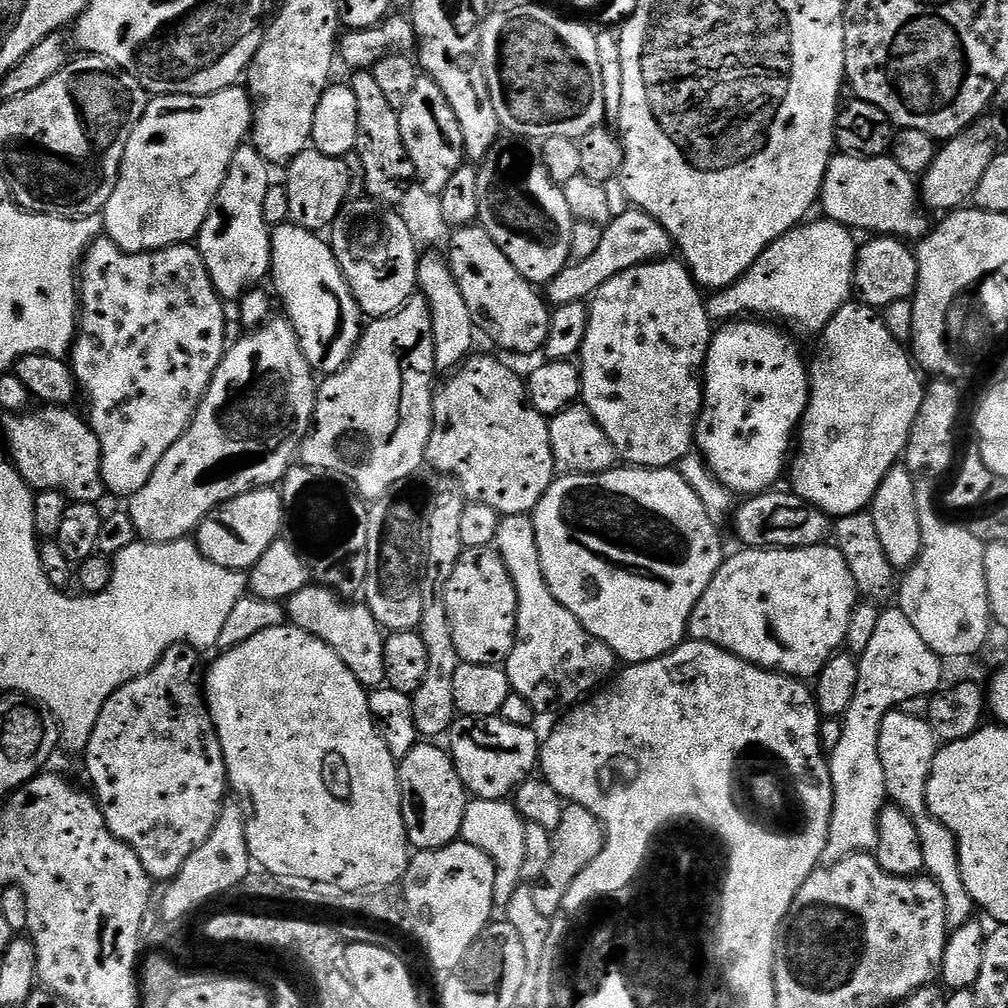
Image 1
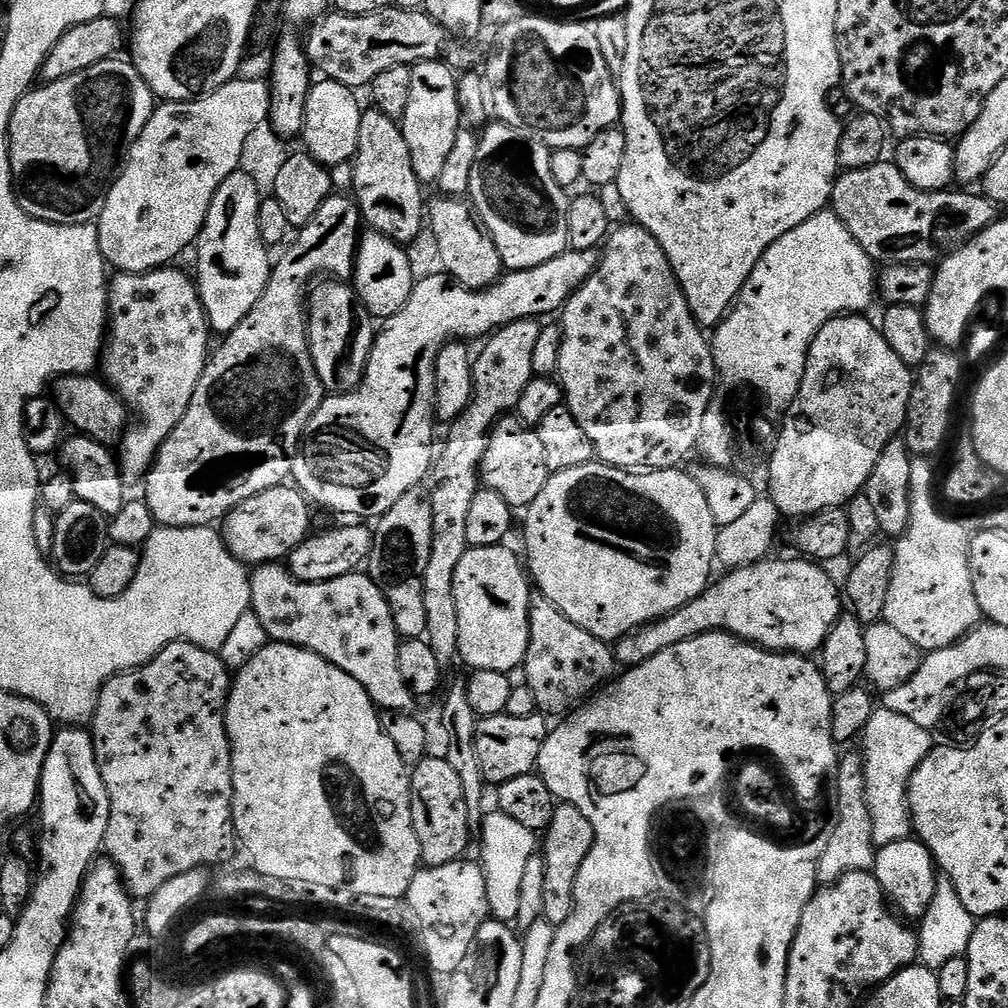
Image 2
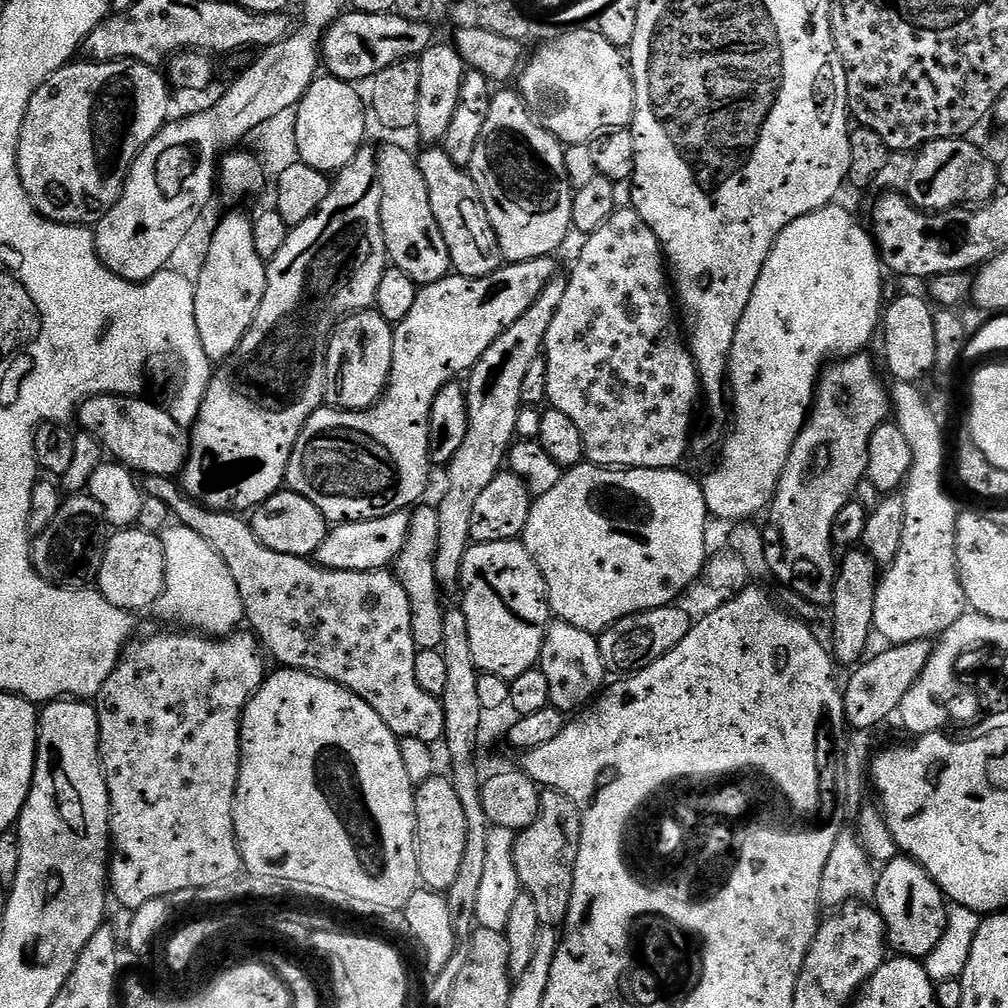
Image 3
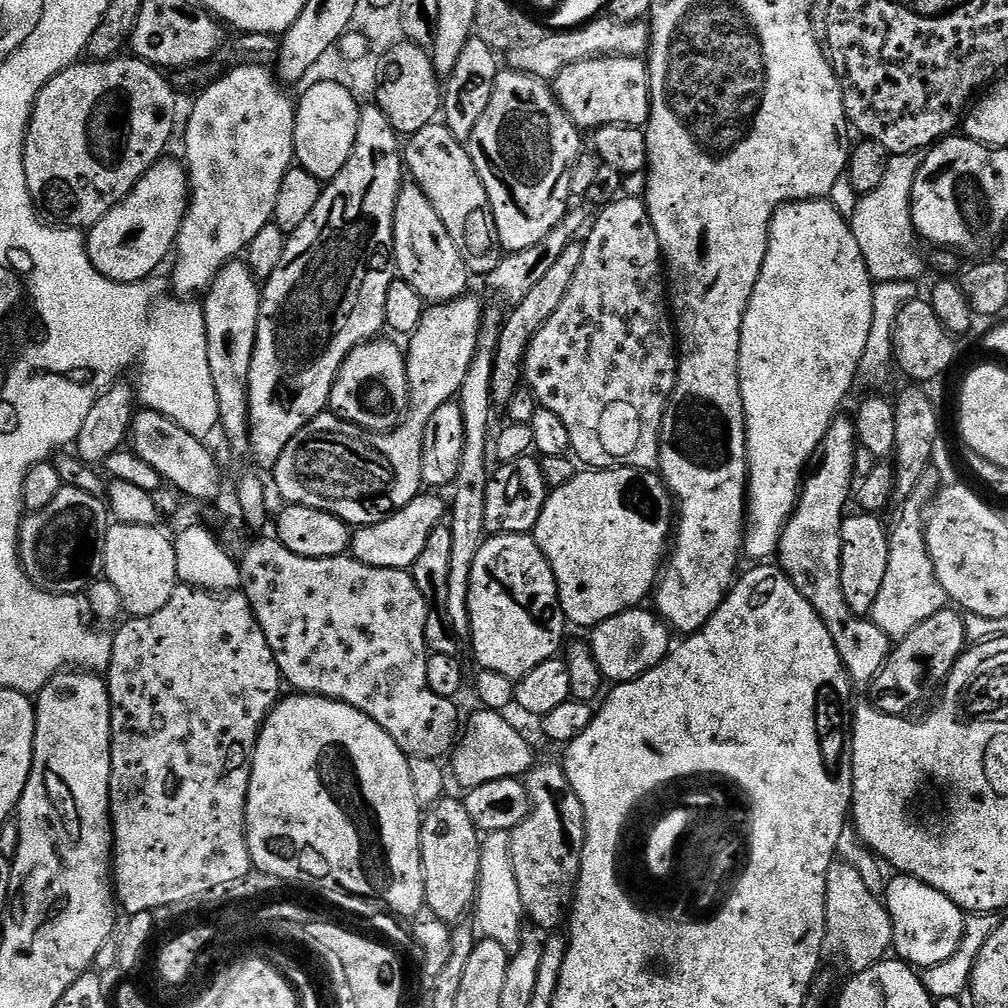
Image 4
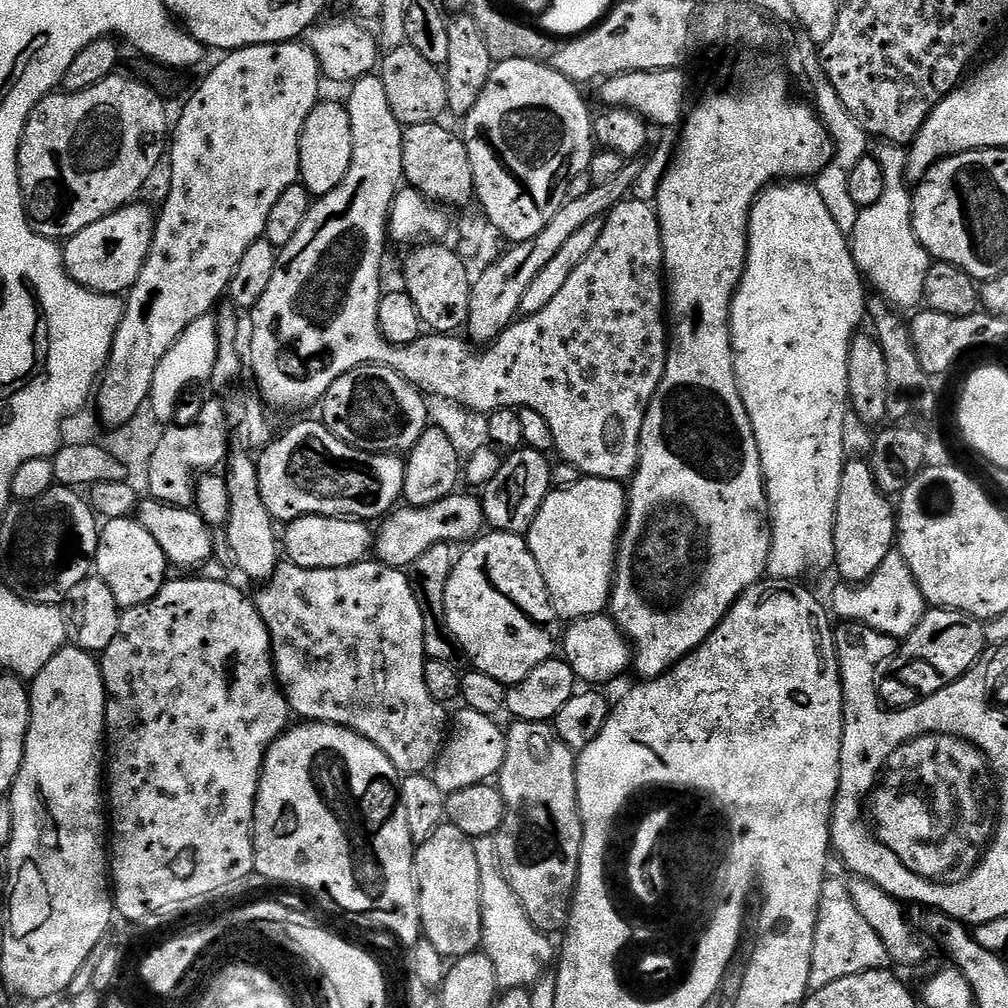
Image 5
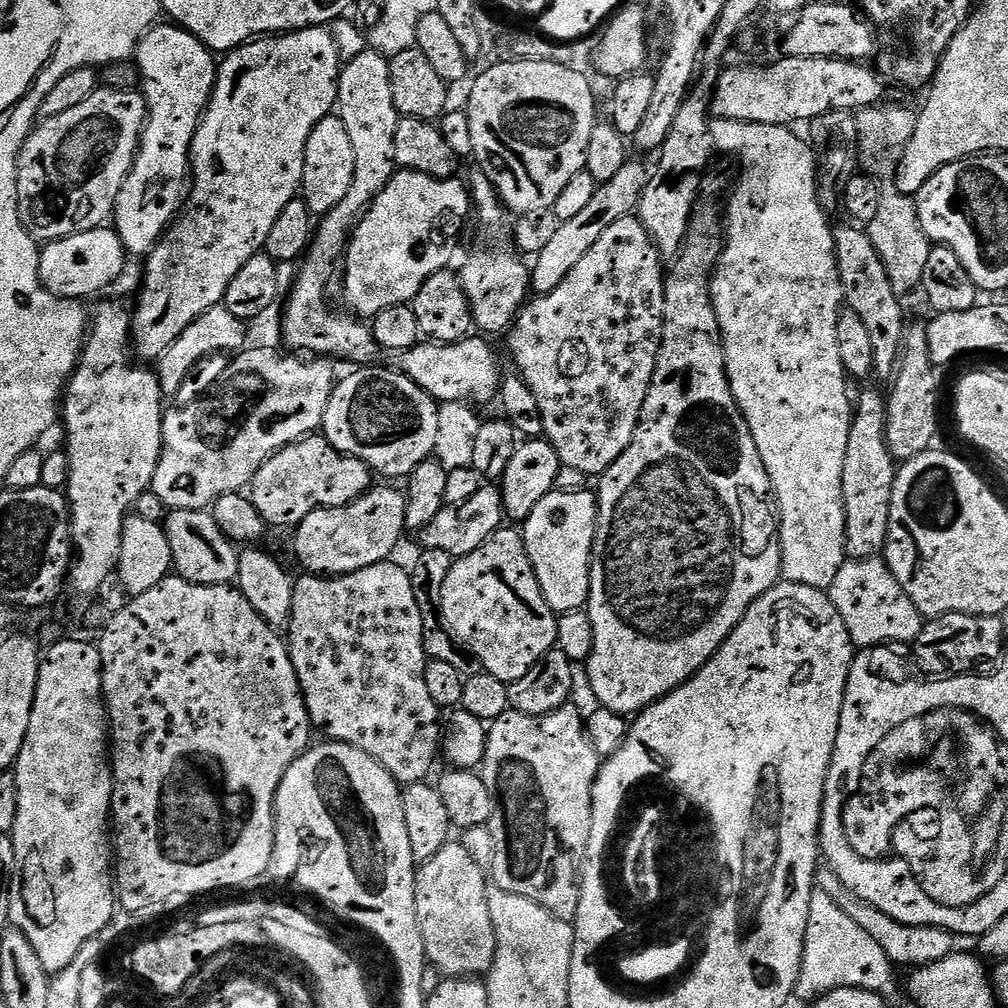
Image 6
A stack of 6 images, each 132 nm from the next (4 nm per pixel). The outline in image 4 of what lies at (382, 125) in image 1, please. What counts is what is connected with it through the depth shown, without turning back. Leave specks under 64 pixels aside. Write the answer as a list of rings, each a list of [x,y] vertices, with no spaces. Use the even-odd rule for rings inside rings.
[[[414,182],[401,187],[394,206],[392,254],[399,279],[414,286],[416,293],[429,305],[445,304],[469,291],[470,273],[466,262],[462,262],[462,254],[458,254],[458,246],[454,246],[454,238],[446,234],[438,210],[430,206],[430,198],[426,198],[424,191]]]

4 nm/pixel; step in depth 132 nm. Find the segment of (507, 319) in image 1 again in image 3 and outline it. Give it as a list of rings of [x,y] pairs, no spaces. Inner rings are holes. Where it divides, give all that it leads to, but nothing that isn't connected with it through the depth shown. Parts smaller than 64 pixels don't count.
[[[443,146],[425,148],[428,149],[424,153],[419,153],[418,163],[430,190],[430,210],[434,210],[442,238],[446,238],[446,250],[450,250],[455,275],[478,278],[498,270],[502,267],[498,234],[490,222],[490,214],[486,214],[478,186],[465,169],[452,161]]]

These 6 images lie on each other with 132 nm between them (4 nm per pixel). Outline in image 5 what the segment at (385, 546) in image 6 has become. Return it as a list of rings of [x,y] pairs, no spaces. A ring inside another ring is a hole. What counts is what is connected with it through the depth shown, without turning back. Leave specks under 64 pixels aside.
[[[300,516],[287,521],[282,532],[282,552],[303,568],[341,568],[358,564],[373,551],[374,532],[365,521],[347,516]]]

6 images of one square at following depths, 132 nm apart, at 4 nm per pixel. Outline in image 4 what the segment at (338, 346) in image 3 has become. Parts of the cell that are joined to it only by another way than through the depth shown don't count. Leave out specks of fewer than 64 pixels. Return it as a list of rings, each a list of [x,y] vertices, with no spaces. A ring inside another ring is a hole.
[[[384,339],[367,340],[365,344],[350,350],[332,383],[332,393],[328,399],[331,411],[341,420],[381,434],[399,426],[410,407],[405,353],[401,345],[399,348]]]

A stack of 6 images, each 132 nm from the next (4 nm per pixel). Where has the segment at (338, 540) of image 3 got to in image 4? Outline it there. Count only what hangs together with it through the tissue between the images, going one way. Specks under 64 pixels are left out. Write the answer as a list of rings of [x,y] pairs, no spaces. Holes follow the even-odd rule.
[[[421,494],[415,496],[402,510],[398,510],[382,522],[357,527],[350,536],[350,555],[366,566],[411,569],[418,554],[422,554],[422,546],[426,546],[426,538],[434,529],[445,523],[445,501],[443,504],[436,496],[439,495]]]

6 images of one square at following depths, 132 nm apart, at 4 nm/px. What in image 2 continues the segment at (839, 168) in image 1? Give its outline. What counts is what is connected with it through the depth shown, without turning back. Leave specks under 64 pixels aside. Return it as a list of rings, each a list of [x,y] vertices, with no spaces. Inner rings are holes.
[[[881,162],[874,166],[841,171],[837,175],[836,185],[832,187],[830,208],[846,226],[846,230],[854,234],[858,246],[862,246],[862,250],[866,250],[866,254],[877,265],[932,264],[945,255],[949,246],[957,243],[956,231],[959,228],[964,228],[964,234],[962,234],[964,240],[972,240],[983,228],[990,226],[998,219],[998,205],[986,199],[979,191],[952,191],[918,190],[904,177],[902,170],[895,162]]]

